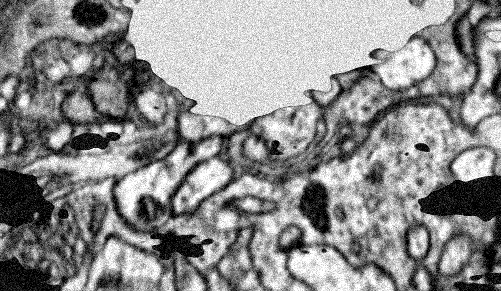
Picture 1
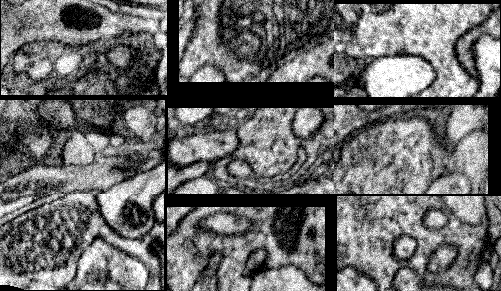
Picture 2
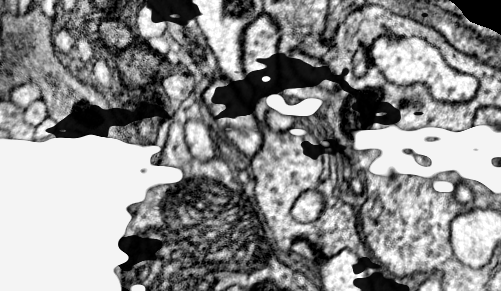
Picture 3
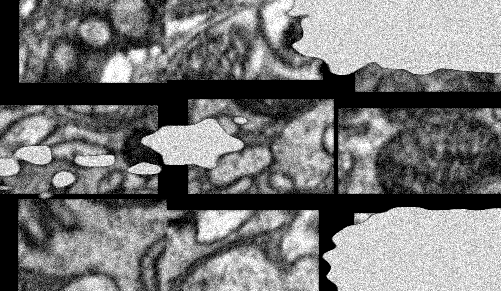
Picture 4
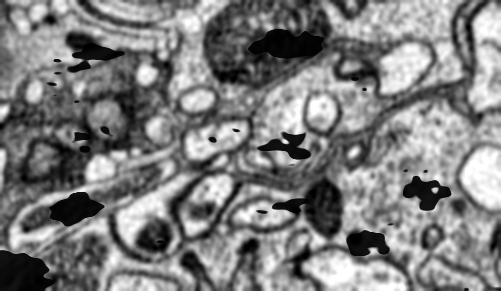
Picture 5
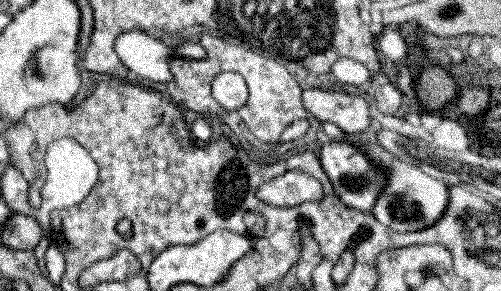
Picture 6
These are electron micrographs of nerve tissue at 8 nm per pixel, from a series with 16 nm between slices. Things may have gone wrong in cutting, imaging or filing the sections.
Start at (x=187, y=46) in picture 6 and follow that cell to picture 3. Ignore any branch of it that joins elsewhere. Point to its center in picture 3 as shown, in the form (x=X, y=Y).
(x=302, y=248)

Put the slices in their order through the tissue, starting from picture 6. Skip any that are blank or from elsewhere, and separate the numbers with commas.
6, 5, 4, 3, 2, 1

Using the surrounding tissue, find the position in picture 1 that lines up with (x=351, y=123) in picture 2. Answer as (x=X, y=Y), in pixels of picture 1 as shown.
(x=380, y=101)

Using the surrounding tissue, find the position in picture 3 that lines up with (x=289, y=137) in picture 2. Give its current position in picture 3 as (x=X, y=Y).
(x=303, y=186)

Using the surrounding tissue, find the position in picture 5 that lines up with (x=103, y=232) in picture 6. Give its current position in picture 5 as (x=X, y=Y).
(x=455, y=238)

